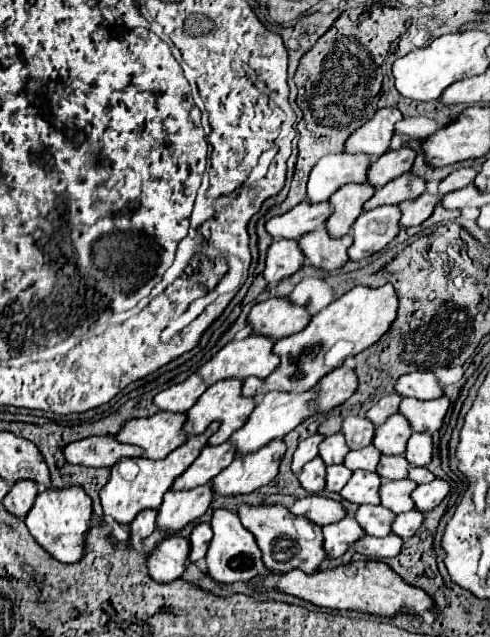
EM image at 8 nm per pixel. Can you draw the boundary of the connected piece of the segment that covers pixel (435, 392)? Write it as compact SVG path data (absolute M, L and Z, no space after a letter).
M414 371L398 377L394 383L394 391L402 397L414 397L420 401L438 399L442 395L442 387L438 385L436 377L424 371Z

